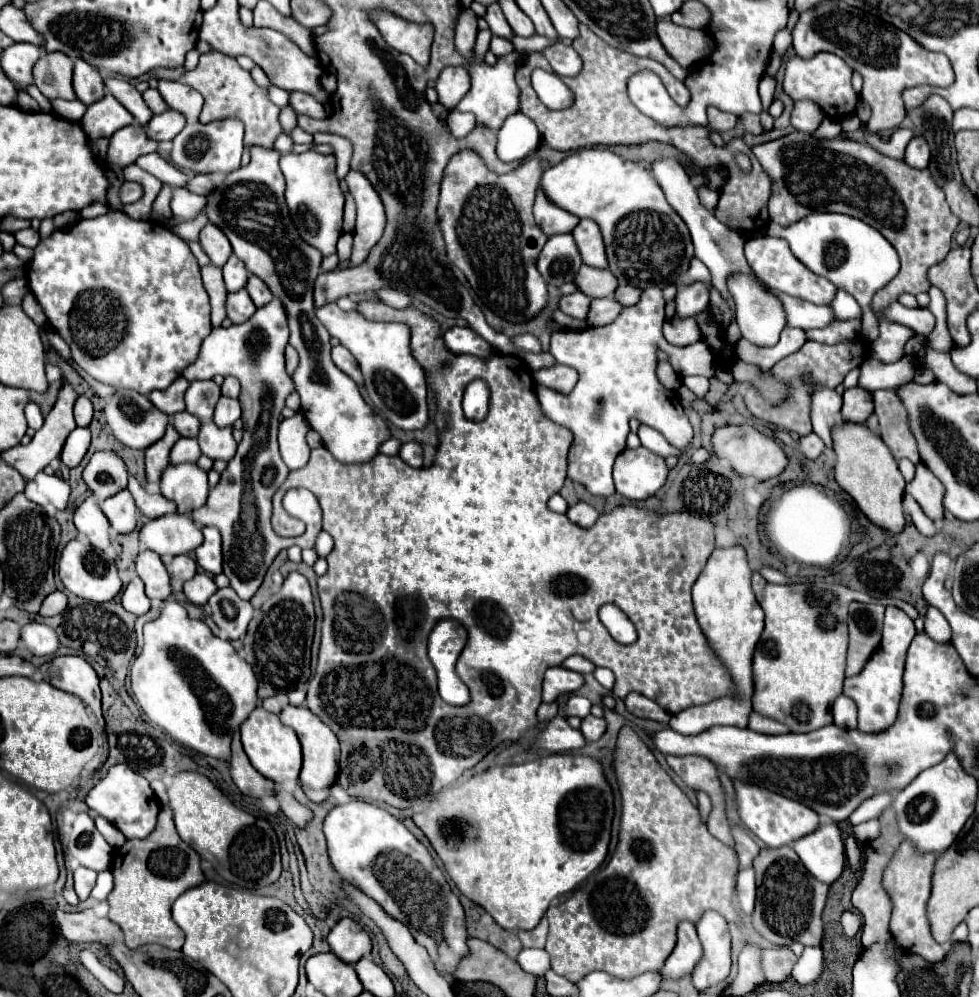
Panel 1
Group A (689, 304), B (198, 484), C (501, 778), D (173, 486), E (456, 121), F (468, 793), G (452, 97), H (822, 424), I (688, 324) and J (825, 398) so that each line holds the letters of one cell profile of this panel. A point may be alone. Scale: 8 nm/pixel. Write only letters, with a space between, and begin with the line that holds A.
A
B D
C F
E
G
H J
I

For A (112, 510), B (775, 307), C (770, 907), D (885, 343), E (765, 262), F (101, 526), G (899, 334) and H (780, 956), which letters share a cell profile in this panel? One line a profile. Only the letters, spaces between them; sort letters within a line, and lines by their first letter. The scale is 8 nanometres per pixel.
A
B
C
D G
E
F
H

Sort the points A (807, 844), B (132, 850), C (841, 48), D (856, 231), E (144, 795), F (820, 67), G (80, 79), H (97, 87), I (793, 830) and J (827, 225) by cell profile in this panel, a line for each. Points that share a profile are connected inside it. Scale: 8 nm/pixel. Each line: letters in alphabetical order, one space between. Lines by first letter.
A
B
C
D J
E
F
G H
I

